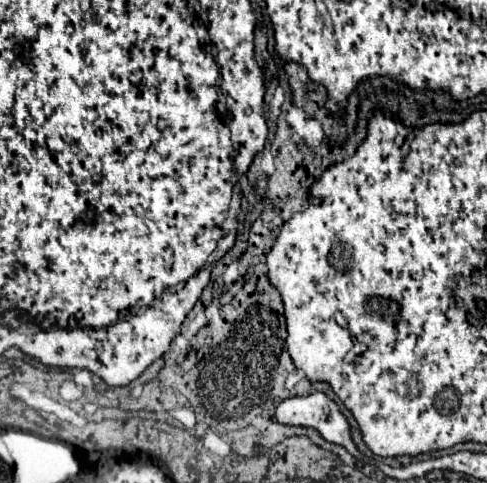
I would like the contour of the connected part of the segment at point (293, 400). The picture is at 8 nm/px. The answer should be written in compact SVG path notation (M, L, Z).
M313 391L307 397L289 397L277 405L275 417L285 425L303 425L317 429L329 443L343 445L353 457L363 459L353 443L351 427L345 415L339 411L337 403L325 393Z

